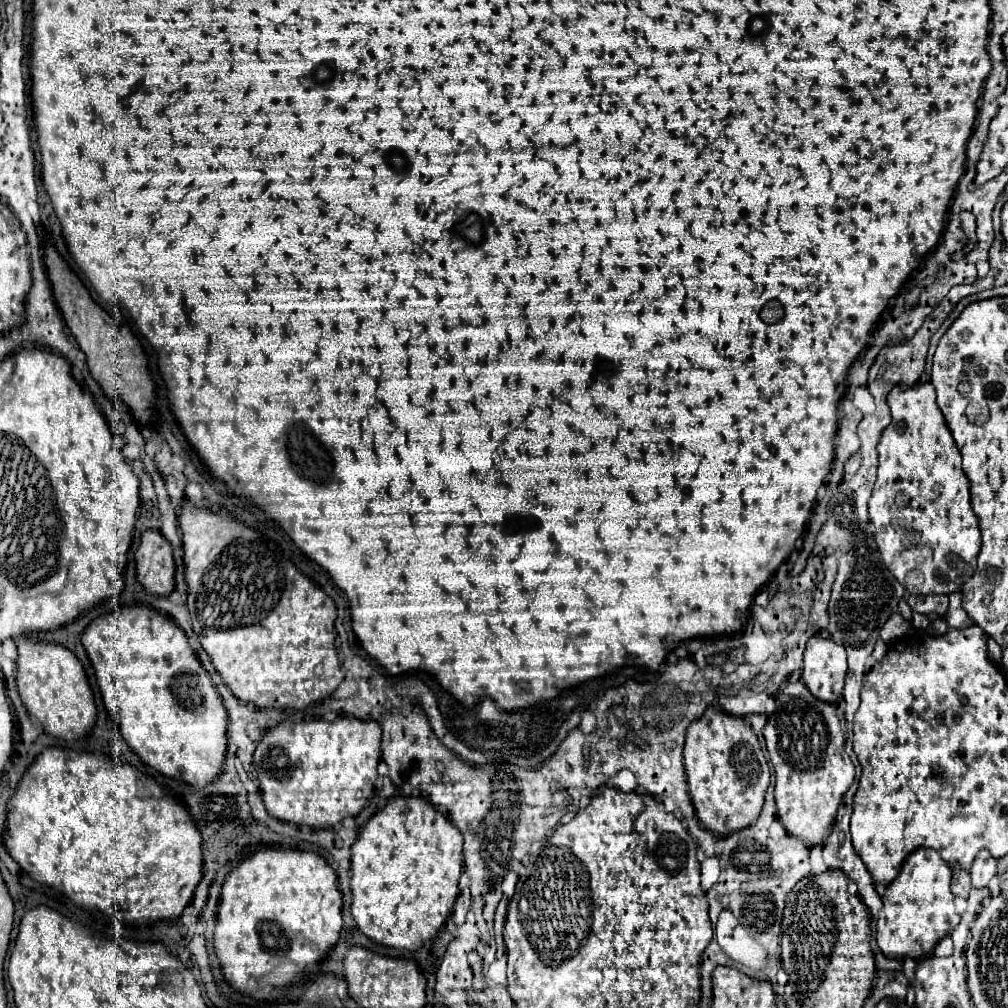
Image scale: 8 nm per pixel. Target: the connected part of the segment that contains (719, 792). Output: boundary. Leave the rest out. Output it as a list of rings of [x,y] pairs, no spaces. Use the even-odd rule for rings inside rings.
[[[708,707],[704,715],[688,727],[684,767],[692,805],[706,829],[724,837],[756,821],[770,783],[770,769],[756,733],[742,717]]]

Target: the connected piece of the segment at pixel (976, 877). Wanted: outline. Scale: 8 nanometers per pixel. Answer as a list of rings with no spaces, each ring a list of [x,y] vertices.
[[[982,849],[976,855],[974,865],[970,869],[970,875],[972,875],[972,887],[976,887],[976,889],[986,887],[988,881],[996,875],[996,859],[990,855],[988,849]]]

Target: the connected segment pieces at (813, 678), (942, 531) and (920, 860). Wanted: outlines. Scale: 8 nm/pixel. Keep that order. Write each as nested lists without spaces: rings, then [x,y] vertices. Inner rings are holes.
[[[818,633],[812,635],[806,643],[802,667],[802,681],[808,685],[812,695],[820,697],[822,701],[838,703],[842,699],[844,675],[846,651],[838,643],[824,639]]]
[[[916,383],[912,387],[894,387],[890,393],[888,393],[888,405],[890,405],[890,411],[892,411],[892,423],[884,429],[882,437],[880,437],[880,443],[878,443],[878,457],[880,457],[880,465],[878,465],[878,477],[876,477],[876,483],[874,483],[874,491],[872,491],[872,497],[870,497],[870,505],[868,505],[868,511],[870,511],[870,523],[874,525],[874,539],[876,539],[876,545],[882,553],[882,559],[884,559],[884,565],[888,567],[888,571],[896,577],[896,581],[912,595],[948,595],[948,593],[954,593],[954,591],[960,591],[962,585],[972,577],[972,573],[976,571],[976,555],[980,551],[980,529],[978,529],[978,519],[972,511],[972,505],[970,505],[970,481],[968,477],[964,475],[962,471],[962,457],[960,457],[960,451],[954,443],[954,437],[944,421],[944,415],[942,411],[938,409],[936,405],[936,391],[932,387],[932,383]]]
[[[920,847],[906,857],[898,877],[886,887],[882,897],[884,907],[878,917],[876,941],[886,957],[928,957],[936,943],[960,923],[954,895],[950,891],[950,875],[952,869],[936,849]]]

